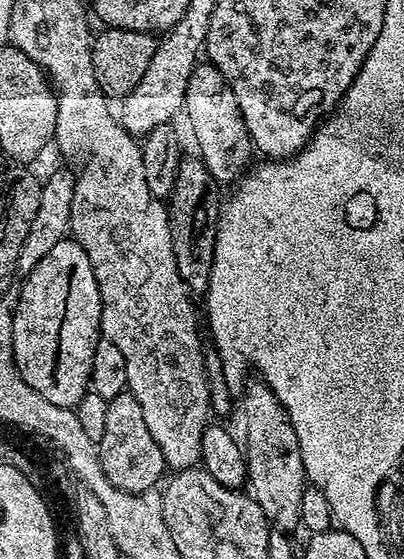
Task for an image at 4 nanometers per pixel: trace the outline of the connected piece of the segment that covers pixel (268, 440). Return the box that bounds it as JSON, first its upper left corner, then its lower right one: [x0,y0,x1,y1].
[243,382,306,529]

